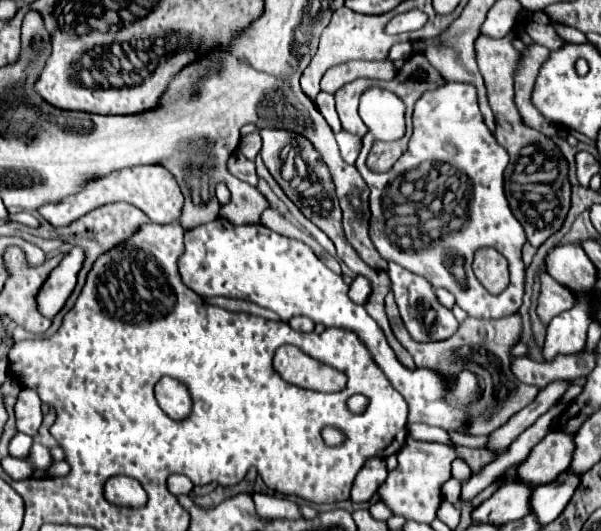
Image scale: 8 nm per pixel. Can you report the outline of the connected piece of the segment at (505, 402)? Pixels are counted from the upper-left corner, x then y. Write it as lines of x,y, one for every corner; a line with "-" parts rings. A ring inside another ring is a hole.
391,292
389,296
385,298
385,310
387,310
387,316
389,316
389,324
391,324
391,330
395,334
395,338
405,346
405,350
413,356
415,360
415,366
417,368
429,368
429,370
435,370
445,382
453,382
463,370
471,370
471,372
477,372
479,376
483,376
483,380
487,382
487,392
483,392
481,400
473,402
467,406
467,422
459,434
465,434
465,436
487,436
491,430
503,426
503,422
507,422
515,412
519,412
523,406
531,404
535,400
535,396
539,394
539,386
533,386
533,384
523,384
515,378
515,374
511,372
511,366
509,366
509,348
519,340
519,332
521,332
521,318
519,314
513,314
513,316
507,316
507,318
499,318
499,320
477,320
477,318
467,318
459,330
453,334
453,338
447,338
443,342
431,342
431,344
421,344
421,342
415,342
409,332
405,330
401,318
399,318
399,310
391,298

